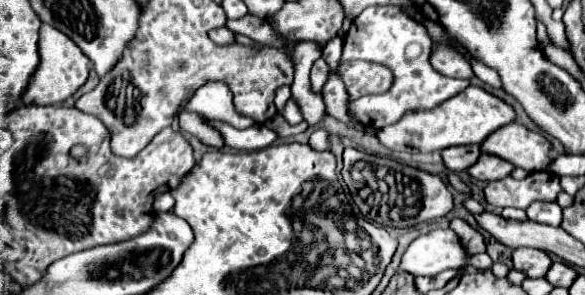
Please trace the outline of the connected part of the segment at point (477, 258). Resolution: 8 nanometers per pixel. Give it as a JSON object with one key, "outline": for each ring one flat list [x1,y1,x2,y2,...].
{"outline":[[435,229,427,235,421,235,417,237,409,249,405,251,403,255,403,261,401,261,401,271,407,271,411,275,427,275,427,277,433,277,445,269,459,269,459,267,475,267,475,269,489,269,491,267,491,257,487,253,477,253,477,255,469,255,465,251,465,247,459,243,457,239,457,233,453,229]]}

